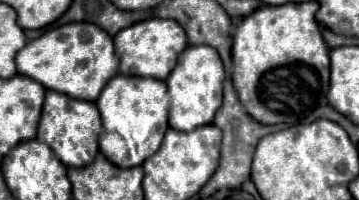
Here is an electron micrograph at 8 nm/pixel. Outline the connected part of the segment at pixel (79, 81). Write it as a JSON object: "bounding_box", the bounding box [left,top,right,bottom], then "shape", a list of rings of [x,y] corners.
{"bounding_box":[17,21,119,101],"shape":[[[81,21],[47,29],[41,37],[29,41],[17,53],[17,71],[29,75],[45,89],[65,93],[75,99],[95,101],[101,89],[119,71],[119,55],[115,53],[113,39],[101,27]]]}

